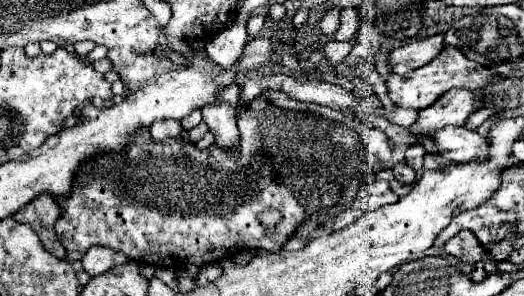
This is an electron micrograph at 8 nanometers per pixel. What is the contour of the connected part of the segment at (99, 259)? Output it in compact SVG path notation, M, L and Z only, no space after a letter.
M92 246L82 258L82 266L90 276L104 274L126 262L130 262L130 258L124 252L116 252L112 248L104 248L104 246Z

